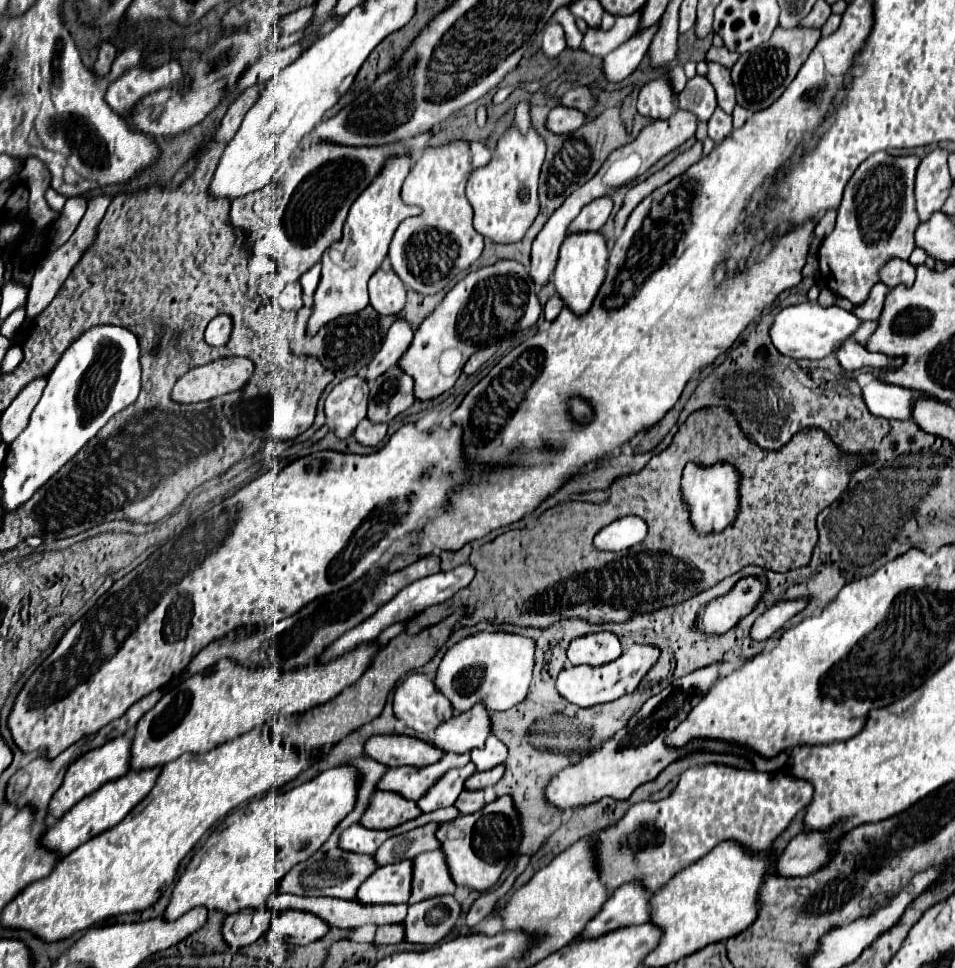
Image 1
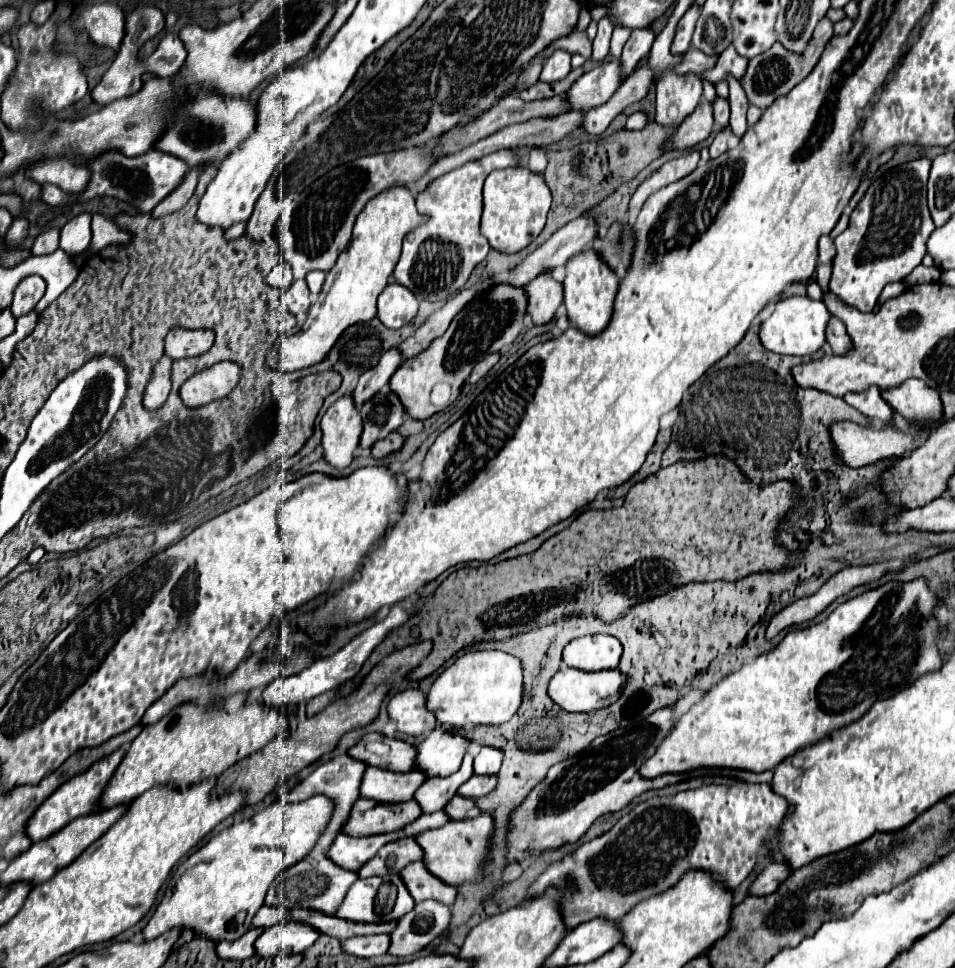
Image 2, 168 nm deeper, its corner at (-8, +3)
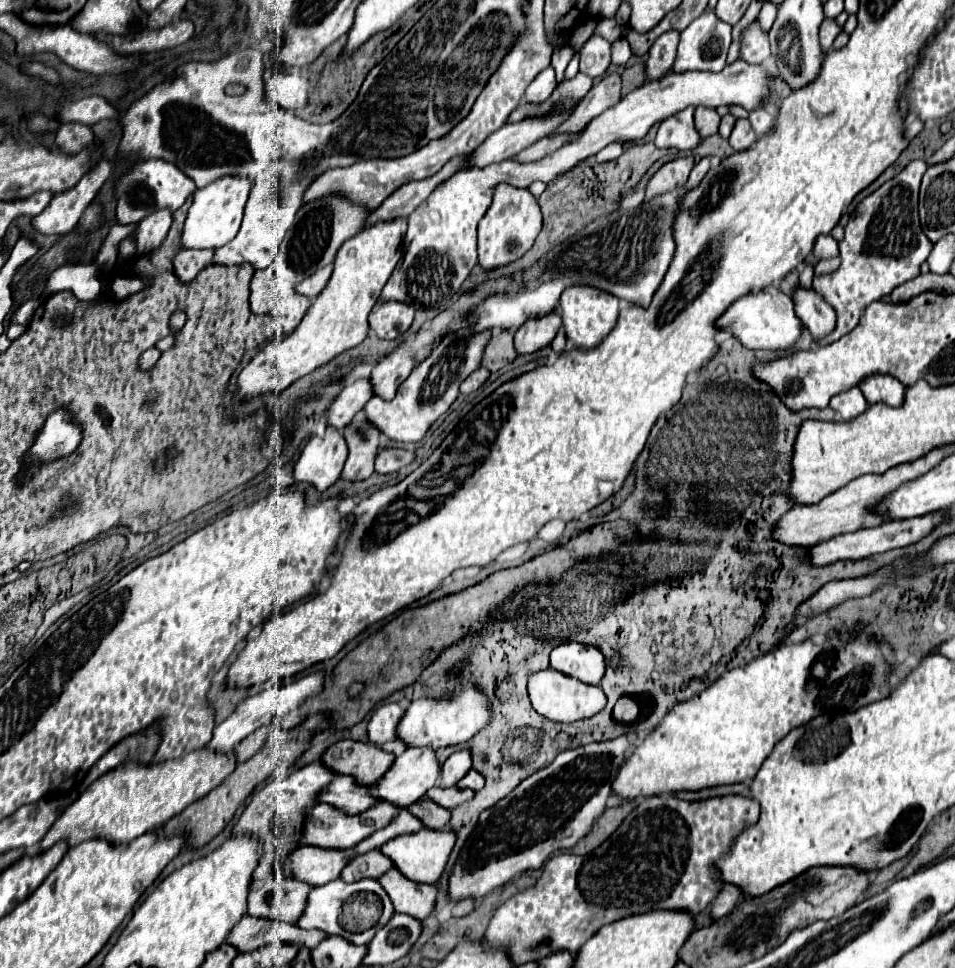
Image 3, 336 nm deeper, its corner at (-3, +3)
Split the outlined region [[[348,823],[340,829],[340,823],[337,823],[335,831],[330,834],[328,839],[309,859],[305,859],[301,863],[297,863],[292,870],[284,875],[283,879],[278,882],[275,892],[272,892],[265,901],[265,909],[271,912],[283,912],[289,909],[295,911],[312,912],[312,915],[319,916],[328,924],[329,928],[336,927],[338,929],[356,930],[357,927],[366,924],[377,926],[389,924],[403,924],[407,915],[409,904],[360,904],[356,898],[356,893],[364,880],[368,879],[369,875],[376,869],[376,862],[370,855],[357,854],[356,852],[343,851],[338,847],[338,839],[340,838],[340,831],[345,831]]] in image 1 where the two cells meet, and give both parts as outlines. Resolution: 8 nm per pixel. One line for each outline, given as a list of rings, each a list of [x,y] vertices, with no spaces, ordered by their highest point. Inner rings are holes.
[[[337,823],[335,831],[330,834],[319,851],[316,851],[309,859],[297,863],[284,875],[283,879],[280,879],[275,889],[276,894],[355,900],[360,885],[376,869],[376,862],[370,855],[343,851],[338,847],[340,831],[345,831],[346,827],[348,827],[348,823],[342,829],[340,829],[340,823]]]
[[[272,892],[265,901],[265,909],[271,912],[283,912],[289,909],[295,911],[312,912],[312,915],[319,916],[328,924],[329,928],[356,930],[357,927],[366,924],[377,926],[389,924],[403,924],[407,915],[409,904],[360,904],[356,900],[343,900],[333,897],[305,897],[291,894],[276,894]]]

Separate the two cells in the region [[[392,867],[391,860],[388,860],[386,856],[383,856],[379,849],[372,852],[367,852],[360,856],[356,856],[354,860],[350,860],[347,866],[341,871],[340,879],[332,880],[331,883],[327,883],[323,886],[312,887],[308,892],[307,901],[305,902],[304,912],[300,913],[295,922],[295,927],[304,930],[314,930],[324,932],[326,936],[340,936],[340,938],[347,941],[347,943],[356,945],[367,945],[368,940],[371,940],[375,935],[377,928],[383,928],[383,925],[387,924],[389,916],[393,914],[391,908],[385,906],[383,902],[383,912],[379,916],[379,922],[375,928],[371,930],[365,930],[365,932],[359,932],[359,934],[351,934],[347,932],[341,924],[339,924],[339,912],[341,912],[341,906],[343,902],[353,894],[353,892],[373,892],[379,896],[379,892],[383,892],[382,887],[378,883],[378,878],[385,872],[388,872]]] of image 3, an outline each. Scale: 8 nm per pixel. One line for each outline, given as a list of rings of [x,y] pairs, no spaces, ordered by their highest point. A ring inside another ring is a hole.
[[[377,849],[350,860],[341,871],[340,879],[347,883],[359,882],[364,879],[378,879],[391,867],[391,860],[388,860]]]
[[[343,879],[332,880],[331,883],[327,883],[323,886],[312,887],[308,892],[307,901],[305,902],[304,912],[300,913],[295,922],[295,927],[304,929],[304,930],[314,930],[324,932],[326,936],[340,936],[340,938],[347,941],[347,943],[356,944],[356,945],[367,945],[368,940],[371,940],[372,936],[375,935],[375,930],[377,928],[383,928],[383,925],[387,924],[389,916],[393,914],[391,908],[385,906],[383,902],[383,912],[379,916],[379,922],[375,928],[371,930],[365,930],[365,932],[359,932],[359,934],[351,934],[347,932],[341,924],[339,924],[339,912],[341,912],[341,906],[343,902],[353,894],[353,892],[373,892],[379,896],[379,892],[383,892],[382,887],[378,883],[378,879],[364,879],[359,880],[359,882],[347,883]]]

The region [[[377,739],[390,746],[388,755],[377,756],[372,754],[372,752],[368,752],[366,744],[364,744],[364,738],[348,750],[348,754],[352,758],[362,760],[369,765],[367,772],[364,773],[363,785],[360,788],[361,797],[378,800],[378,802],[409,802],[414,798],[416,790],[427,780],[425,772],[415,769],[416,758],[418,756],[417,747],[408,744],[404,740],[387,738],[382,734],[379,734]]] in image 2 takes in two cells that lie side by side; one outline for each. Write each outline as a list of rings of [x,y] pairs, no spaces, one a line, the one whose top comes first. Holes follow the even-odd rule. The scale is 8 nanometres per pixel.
[[[379,734],[377,739],[390,746],[388,755],[377,756],[368,752],[366,744],[364,744],[364,738],[352,746],[348,750],[348,754],[356,760],[362,760],[369,766],[385,768],[385,770],[392,770],[392,772],[408,772],[415,769],[418,756],[416,746],[398,738],[387,738],[382,734]]]
[[[369,766],[364,773],[361,797],[378,802],[409,802],[422,783],[427,780],[425,772],[412,769],[408,772],[392,772],[375,766]]]

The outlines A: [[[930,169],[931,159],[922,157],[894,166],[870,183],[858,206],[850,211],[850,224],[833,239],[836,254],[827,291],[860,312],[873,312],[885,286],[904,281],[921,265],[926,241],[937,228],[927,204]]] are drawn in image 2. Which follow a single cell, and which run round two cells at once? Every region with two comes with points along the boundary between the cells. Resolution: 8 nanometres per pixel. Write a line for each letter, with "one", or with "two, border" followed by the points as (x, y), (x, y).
A: one

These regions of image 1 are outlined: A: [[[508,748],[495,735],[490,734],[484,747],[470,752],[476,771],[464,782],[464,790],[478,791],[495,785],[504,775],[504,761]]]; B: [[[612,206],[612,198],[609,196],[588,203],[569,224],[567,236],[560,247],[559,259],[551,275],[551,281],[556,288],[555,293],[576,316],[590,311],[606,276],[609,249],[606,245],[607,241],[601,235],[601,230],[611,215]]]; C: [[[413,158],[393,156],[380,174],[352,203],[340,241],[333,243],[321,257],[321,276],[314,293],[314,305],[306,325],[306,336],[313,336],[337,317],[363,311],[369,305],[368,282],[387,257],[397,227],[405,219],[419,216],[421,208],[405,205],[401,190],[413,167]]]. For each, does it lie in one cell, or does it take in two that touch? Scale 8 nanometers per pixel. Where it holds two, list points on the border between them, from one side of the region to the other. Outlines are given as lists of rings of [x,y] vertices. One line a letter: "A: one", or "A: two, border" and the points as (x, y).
A: two, border (503, 764), (500, 763), (488, 770), (476, 770)
B: two, border (600, 232), (572, 233), (567, 236)
C: one

